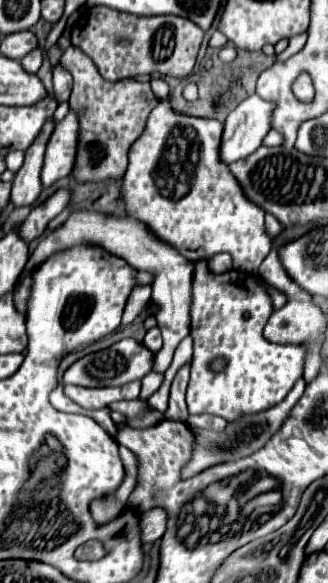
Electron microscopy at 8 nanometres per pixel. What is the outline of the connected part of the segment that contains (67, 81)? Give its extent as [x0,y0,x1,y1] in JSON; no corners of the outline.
[52,63,72,103]

